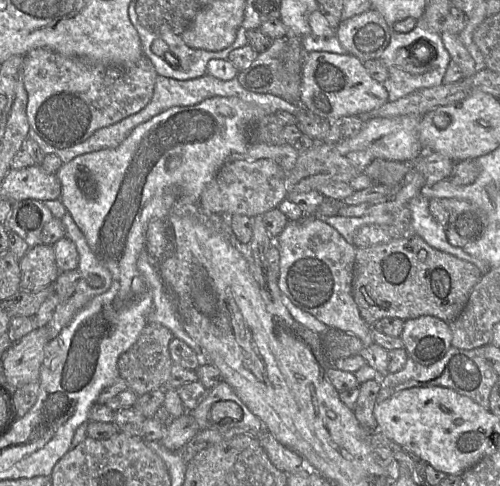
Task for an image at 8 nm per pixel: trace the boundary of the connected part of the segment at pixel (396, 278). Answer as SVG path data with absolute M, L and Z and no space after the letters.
M411 232L403 238L356 249L352 295L370 326L382 318L405 321L426 315L451 323L465 308L481 277L473 263L437 250Z

